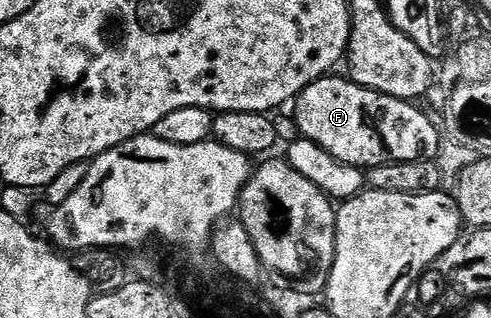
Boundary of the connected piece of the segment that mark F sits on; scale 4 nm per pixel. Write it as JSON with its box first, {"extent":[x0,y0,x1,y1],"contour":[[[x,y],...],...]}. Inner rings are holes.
{"extent":[293,74,443,170],"contour":[[[328,74],[323,77],[323,79],[318,80],[317,82],[313,82],[310,84],[305,91],[300,94],[300,96],[295,97],[293,101],[293,109],[295,108],[295,124],[297,127],[299,127],[298,135],[302,137],[302,139],[308,140],[309,142],[317,142],[317,146],[321,146],[321,150],[325,150],[329,154],[333,154],[333,158],[337,158],[337,162],[343,162],[345,164],[348,164],[349,166],[353,168],[361,168],[364,170],[370,170],[372,168],[380,168],[382,164],[386,163],[403,163],[405,161],[419,161],[419,160],[425,160],[425,161],[432,161],[433,159],[436,159],[438,157],[440,147],[443,143],[442,136],[439,136],[440,129],[438,128],[438,125],[434,124],[431,120],[430,115],[425,112],[421,112],[417,107],[418,105],[410,105],[408,108],[410,108],[409,111],[406,112],[405,118],[406,120],[402,120],[402,112],[399,111],[400,108],[403,108],[402,101],[393,99],[390,96],[387,95],[381,95],[379,92],[374,92],[373,90],[369,90],[368,88],[362,88],[361,85],[355,83],[354,80],[350,78],[344,78],[344,80],[338,80],[338,75],[335,74]],[[377,116],[381,116],[383,118],[387,118],[387,126],[388,128],[381,128],[377,130],[375,128],[375,124],[373,121],[371,121],[371,118],[375,118]]]}

